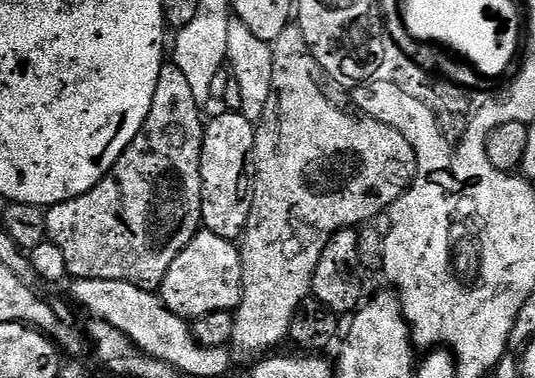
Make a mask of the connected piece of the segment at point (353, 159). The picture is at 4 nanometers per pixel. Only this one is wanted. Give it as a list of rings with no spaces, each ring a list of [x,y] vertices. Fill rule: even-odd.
[[[290,23],[280,34],[280,38],[272,41],[274,50],[272,64],[274,73],[272,82],[274,83],[273,99],[278,104],[278,125],[274,128],[274,136],[266,137],[259,135],[254,145],[254,165],[258,175],[254,181],[254,209],[250,215],[250,221],[246,227],[246,235],[240,241],[240,251],[242,254],[242,285],[244,294],[242,300],[234,312],[234,339],[232,341],[235,349],[243,348],[248,355],[253,358],[262,358],[273,353],[277,344],[287,343],[292,326],[292,318],[298,312],[298,307],[304,303],[311,295],[310,287],[312,278],[316,274],[316,266],[320,262],[320,254],[324,254],[324,246],[336,233],[345,228],[357,229],[359,226],[369,225],[378,215],[385,213],[397,200],[402,199],[406,189],[414,182],[417,174],[417,158],[412,146],[408,144],[408,138],[400,134],[400,130],[392,130],[392,126],[384,126],[384,122],[376,122],[376,118],[363,116],[361,112],[352,110],[349,103],[342,101],[342,96],[334,88],[329,88],[326,83],[332,80],[331,73],[325,72],[316,62],[308,42],[304,42],[304,34],[298,28],[297,23]]]

